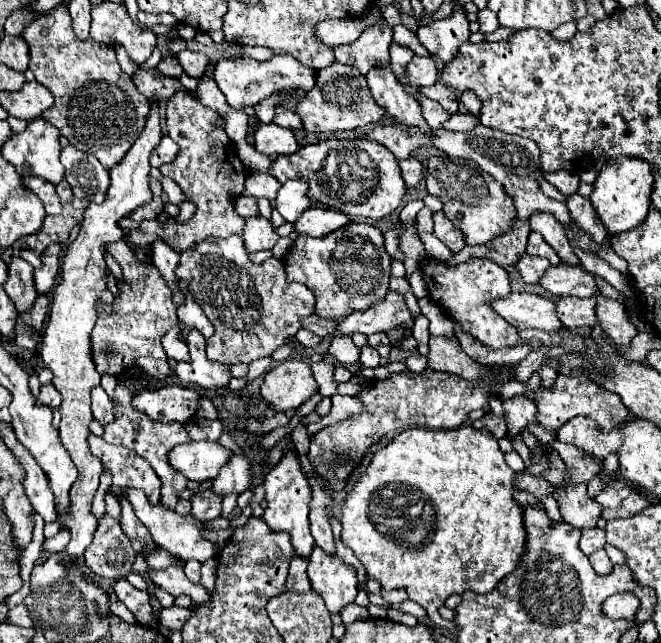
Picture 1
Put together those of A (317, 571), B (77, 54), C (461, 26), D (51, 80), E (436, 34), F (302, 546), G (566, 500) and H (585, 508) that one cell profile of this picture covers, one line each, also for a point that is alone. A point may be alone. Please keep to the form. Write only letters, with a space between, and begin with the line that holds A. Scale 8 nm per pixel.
A
B D
C E
F
G H

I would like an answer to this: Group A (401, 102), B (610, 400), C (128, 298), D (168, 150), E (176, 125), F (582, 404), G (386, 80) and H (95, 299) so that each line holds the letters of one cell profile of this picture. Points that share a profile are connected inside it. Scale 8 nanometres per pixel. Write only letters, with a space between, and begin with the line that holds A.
A G
B F
C
D
E
H

